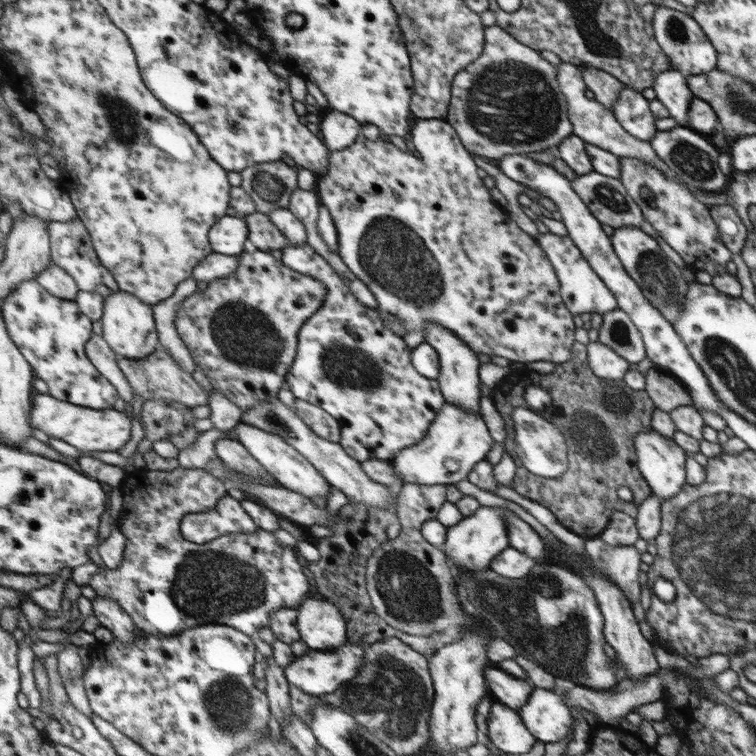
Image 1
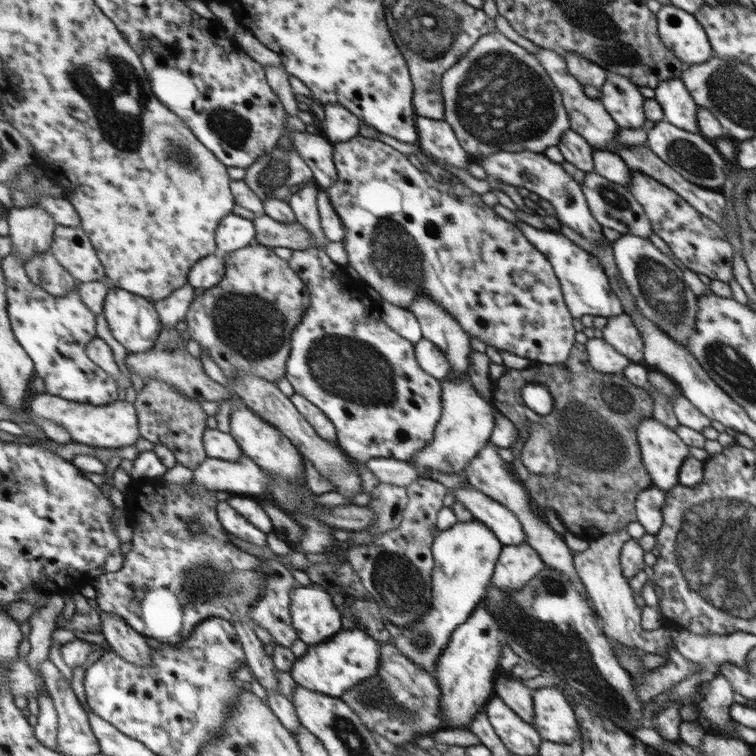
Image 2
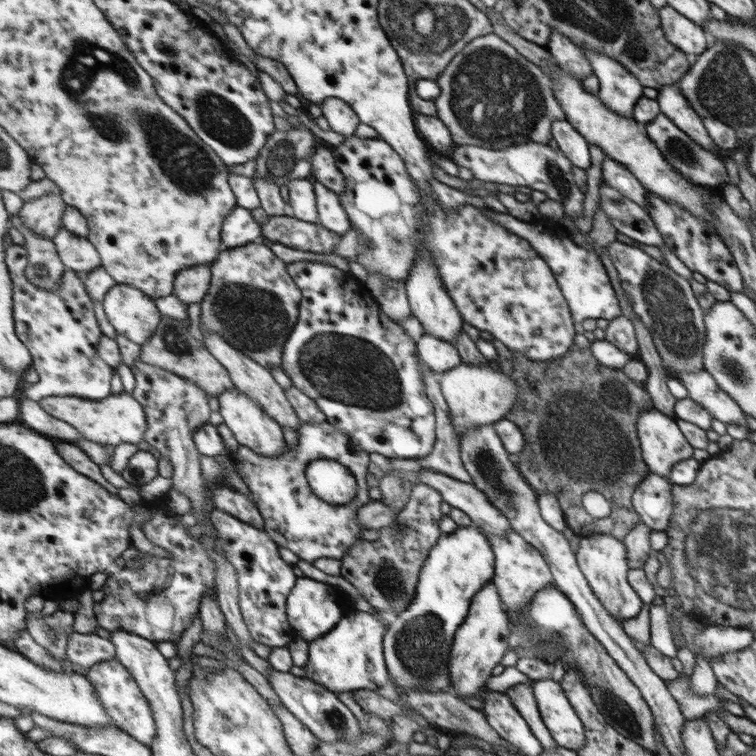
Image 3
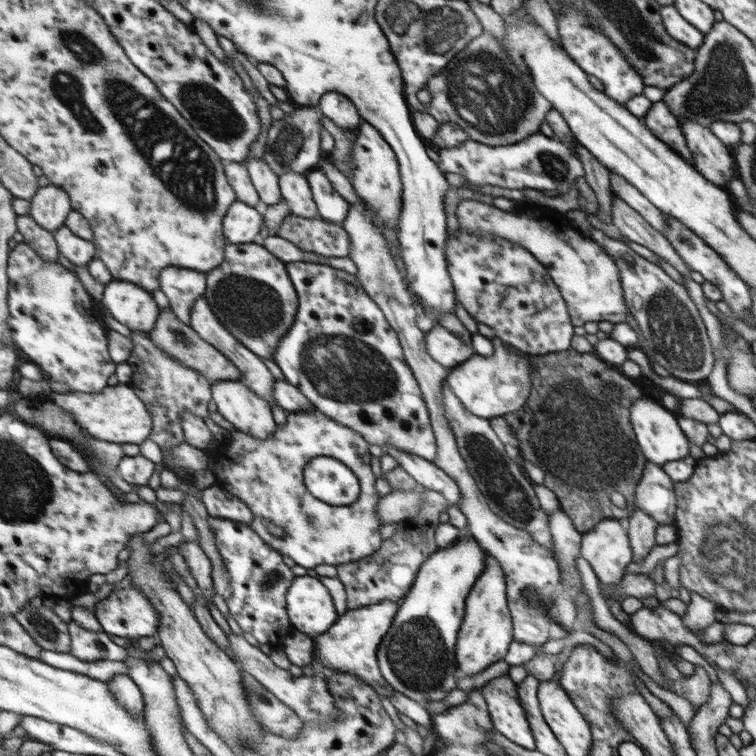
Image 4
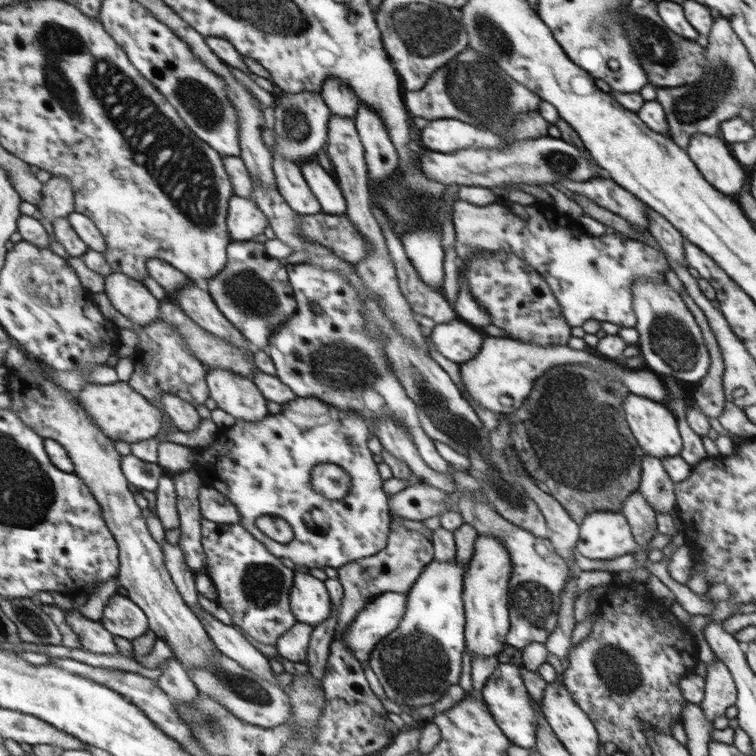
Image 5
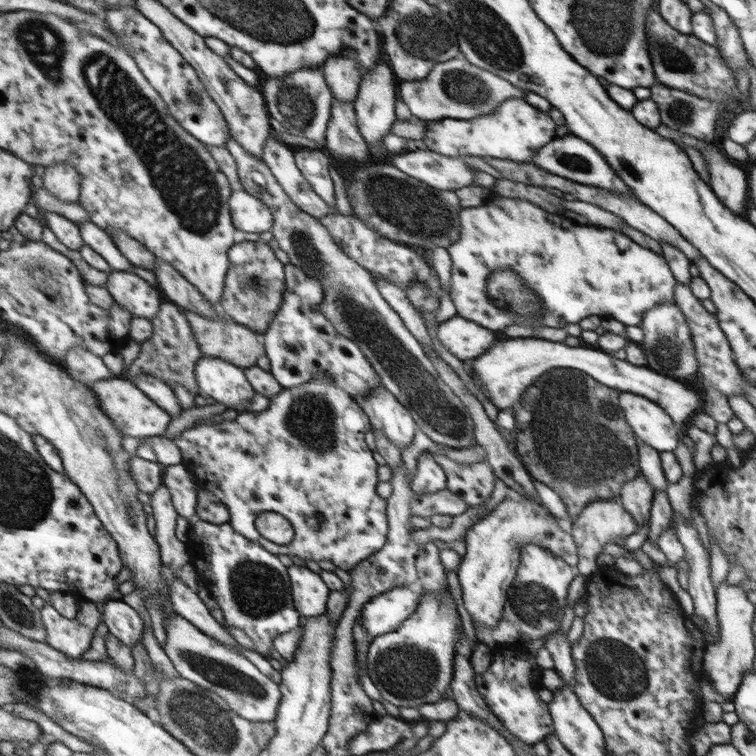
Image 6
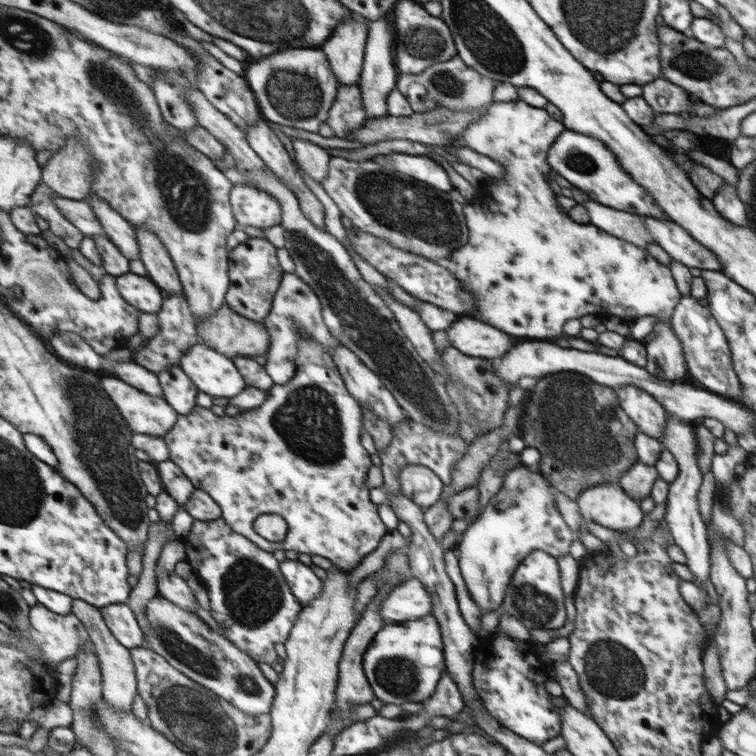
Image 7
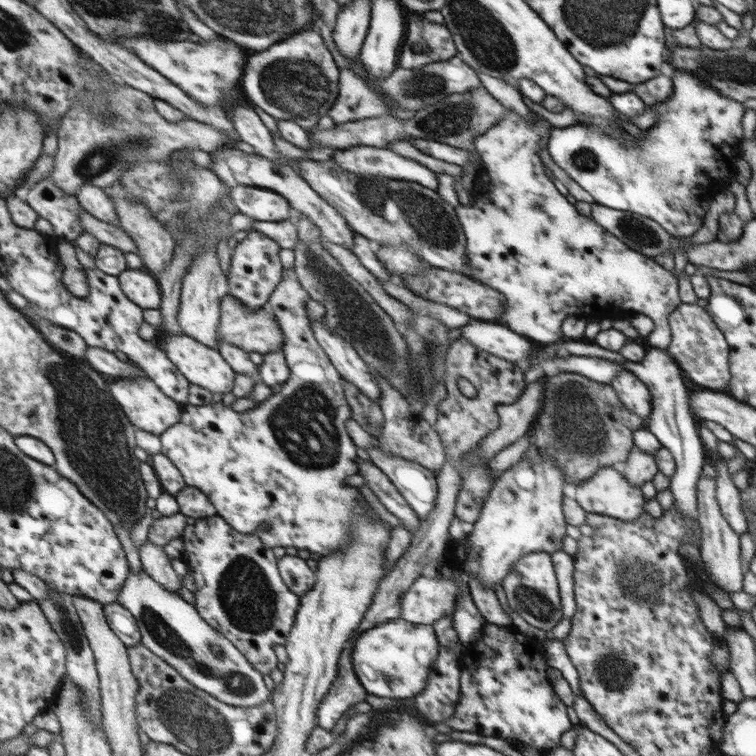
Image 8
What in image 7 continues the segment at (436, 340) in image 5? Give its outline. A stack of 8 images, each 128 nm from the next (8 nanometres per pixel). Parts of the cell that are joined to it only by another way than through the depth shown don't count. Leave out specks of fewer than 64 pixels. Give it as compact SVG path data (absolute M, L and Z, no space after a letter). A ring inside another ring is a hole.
M459 316L444 331L448 346L460 349L467 356L489 360L507 354L519 340L469 316Z

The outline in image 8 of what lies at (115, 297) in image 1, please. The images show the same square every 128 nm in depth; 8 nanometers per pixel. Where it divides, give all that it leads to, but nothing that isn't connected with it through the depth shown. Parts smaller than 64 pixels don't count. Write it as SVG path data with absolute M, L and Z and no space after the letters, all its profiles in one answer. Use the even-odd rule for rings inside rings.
M127 269L119 276L123 292L144 309L159 309L163 292L160 281L146 269Z

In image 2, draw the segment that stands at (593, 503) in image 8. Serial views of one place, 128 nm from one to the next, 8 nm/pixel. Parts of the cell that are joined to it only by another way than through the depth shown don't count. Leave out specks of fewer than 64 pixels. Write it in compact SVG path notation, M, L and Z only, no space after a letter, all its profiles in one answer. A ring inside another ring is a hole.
M623 527L619 532L612 532L611 536L601 536L597 540L588 541L585 551L575 553L576 575L584 586L583 594L587 595L594 612L604 621L604 633L608 640L614 640L623 646L639 648L643 652L662 655L672 642L666 639L663 631L644 633L640 627L640 608L633 601L631 588L621 569L620 551L624 542L629 539L629 534Z

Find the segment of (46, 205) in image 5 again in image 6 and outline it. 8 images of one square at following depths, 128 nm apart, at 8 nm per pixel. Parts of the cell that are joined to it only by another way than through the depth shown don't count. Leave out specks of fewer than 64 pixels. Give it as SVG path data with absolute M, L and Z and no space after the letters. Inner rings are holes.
M62 162L55 166L45 167L43 186L49 189L63 202L78 202L82 200L81 183L83 176L72 165L72 162Z

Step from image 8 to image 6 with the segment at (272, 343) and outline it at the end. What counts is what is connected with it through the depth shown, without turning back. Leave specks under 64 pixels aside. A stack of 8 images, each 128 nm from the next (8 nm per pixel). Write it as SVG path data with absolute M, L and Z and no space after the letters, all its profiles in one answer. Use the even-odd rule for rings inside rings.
M187 309L184 310L184 313L192 326L195 338L204 356L220 358L228 361L229 364L237 365L237 368L243 370L255 365L256 358L264 354L262 337L247 326L237 324L236 321L231 320L224 313L213 320Z

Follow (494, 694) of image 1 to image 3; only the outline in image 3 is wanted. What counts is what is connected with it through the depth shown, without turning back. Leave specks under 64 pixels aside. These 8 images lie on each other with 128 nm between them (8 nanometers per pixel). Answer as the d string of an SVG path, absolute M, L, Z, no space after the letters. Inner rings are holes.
M531 683L515 684L509 687L505 693L510 697L512 704L515 705L516 711L527 721L528 728L543 746L543 749L550 749L557 745L551 739L549 732L545 729L544 722L541 720L537 703L532 693Z

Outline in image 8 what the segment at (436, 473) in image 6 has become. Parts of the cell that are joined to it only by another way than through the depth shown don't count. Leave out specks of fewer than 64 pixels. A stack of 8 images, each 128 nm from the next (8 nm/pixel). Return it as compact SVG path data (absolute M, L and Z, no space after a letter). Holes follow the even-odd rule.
M375 444L365 450L371 464L383 471L413 514L423 520L433 510L436 501L435 473L415 462L391 457L391 454L383 453Z

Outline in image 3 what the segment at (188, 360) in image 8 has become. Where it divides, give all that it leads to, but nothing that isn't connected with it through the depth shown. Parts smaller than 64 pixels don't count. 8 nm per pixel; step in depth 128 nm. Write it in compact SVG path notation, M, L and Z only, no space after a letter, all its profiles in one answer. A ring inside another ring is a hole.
M235 388L223 391L217 398L220 403L219 411L223 424L229 428L239 445L253 453L260 453L261 457L273 458L285 452L286 444L283 441L281 427L272 418L269 418L253 400Z

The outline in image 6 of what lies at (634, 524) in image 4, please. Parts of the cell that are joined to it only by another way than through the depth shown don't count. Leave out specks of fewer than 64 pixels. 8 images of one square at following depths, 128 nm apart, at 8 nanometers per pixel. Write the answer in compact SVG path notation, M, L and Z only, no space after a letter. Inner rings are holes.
M637 474L635 479L626 483L620 489L617 500L623 507L636 518L637 527L641 526L645 520L649 520L649 509L653 496L653 487L647 483L647 479L641 474Z

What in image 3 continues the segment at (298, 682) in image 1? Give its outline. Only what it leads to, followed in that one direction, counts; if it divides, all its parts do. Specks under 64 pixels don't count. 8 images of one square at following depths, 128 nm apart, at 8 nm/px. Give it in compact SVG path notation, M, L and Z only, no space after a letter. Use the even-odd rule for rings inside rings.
M356 609L351 613L347 611L331 631L308 643L306 663L302 667L291 666L290 673L299 678L312 680L332 693L367 689L396 701L400 692L396 691L395 685L389 679L388 667L384 663L384 630L375 616Z

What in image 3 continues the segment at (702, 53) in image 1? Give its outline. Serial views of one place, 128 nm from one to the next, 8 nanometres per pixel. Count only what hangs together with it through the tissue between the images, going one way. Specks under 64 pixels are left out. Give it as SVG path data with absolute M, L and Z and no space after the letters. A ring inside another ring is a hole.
M669 6L661 8L660 18L665 38L685 55L692 59L707 51L710 42L701 25Z

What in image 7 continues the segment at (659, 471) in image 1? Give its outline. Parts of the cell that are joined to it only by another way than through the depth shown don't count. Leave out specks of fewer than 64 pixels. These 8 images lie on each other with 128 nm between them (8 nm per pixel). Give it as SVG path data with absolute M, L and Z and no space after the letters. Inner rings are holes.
M634 386L616 387L621 408L632 417L640 432L654 440L662 440L664 435L665 409L644 389Z

